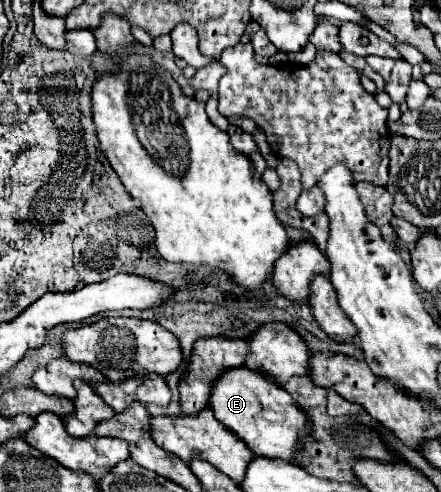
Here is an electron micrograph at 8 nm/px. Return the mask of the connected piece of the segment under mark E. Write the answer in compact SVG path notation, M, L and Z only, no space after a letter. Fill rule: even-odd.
M246 366L224 370L212 384L210 408L218 422L230 432L240 436L256 456L292 460L296 442L308 434L308 420L304 412L294 404L290 394L260 370ZM272 414L272 416L270 416Z

